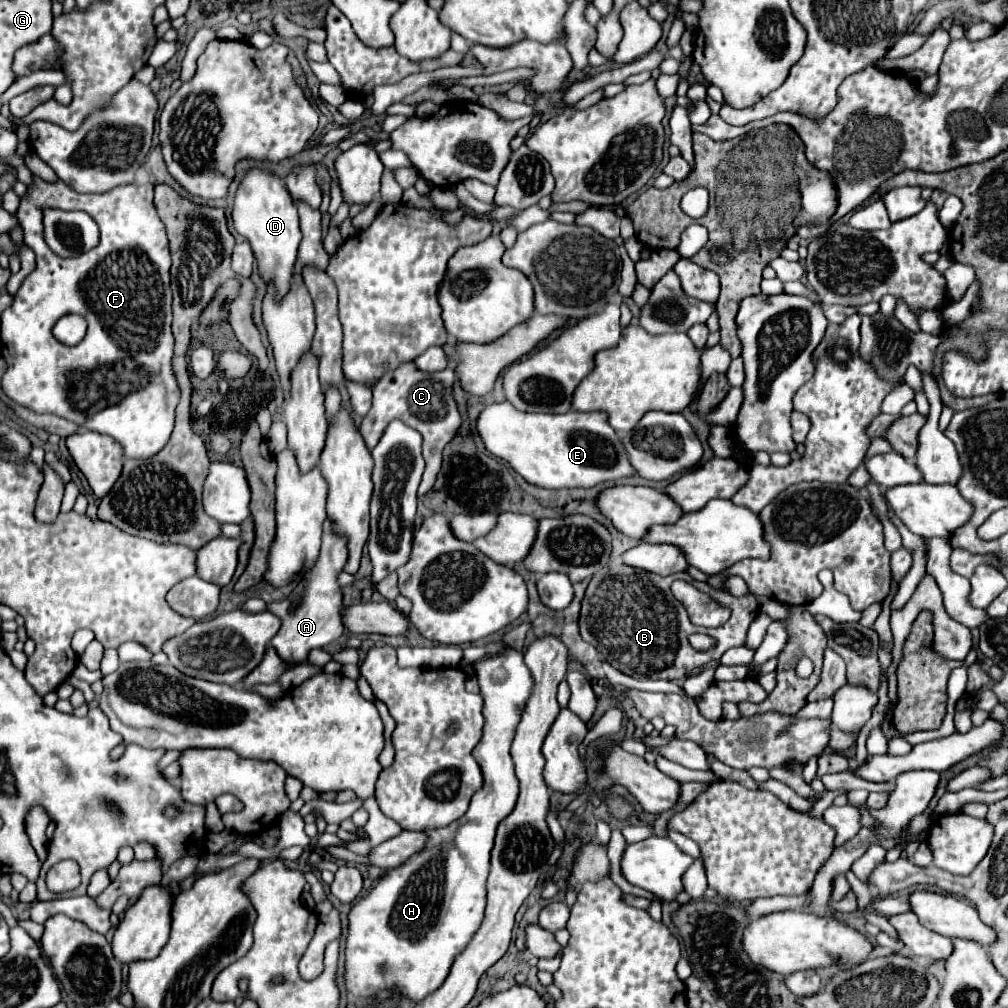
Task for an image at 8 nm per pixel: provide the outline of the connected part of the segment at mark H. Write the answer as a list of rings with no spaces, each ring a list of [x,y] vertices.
[[[511,646],[501,648],[499,652],[485,654],[475,662],[475,674],[479,680],[479,690],[485,700],[483,716],[485,730],[481,742],[475,746],[473,756],[483,770],[483,786],[473,794],[469,810],[457,822],[441,830],[429,830],[429,842],[423,852],[411,856],[403,866],[387,870],[379,884],[357,902],[349,914],[349,936],[345,950],[345,984],[353,996],[373,998],[381,990],[397,990],[403,998],[419,1004],[431,992],[435,992],[447,978],[453,958],[463,950],[463,946],[473,938],[477,926],[481,926],[485,910],[485,882],[489,876],[489,852],[493,848],[493,838],[499,822],[507,818],[513,810],[519,794],[519,782],[515,776],[515,766],[511,758],[511,742],[515,730],[521,722],[523,708],[533,692],[533,676],[523,662],[523,654]]]

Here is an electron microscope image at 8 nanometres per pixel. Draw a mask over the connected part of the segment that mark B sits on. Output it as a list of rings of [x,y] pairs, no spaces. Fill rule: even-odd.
[[[627,564],[595,574],[583,598],[579,620],[581,636],[585,642],[593,646],[605,646],[611,654],[621,656],[625,670],[637,674],[639,678],[653,680],[679,680],[689,676],[691,670],[701,668],[711,660],[719,660],[725,650],[743,646],[749,624],[759,614],[757,600],[753,596],[735,598],[729,594],[729,608],[733,610],[729,622],[719,628],[693,628],[683,604],[671,594],[671,582],[677,578],[691,580],[689,574],[673,574],[663,578],[647,570],[631,568]],[[693,632],[713,636],[717,644],[705,652],[695,650],[687,640]]]

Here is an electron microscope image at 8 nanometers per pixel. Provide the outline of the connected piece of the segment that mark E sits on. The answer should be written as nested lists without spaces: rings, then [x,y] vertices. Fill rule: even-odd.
[[[501,402],[481,412],[477,430],[489,452],[509,462],[527,482],[541,488],[593,488],[601,482],[637,474],[605,412],[535,414],[519,412],[511,402]]]

